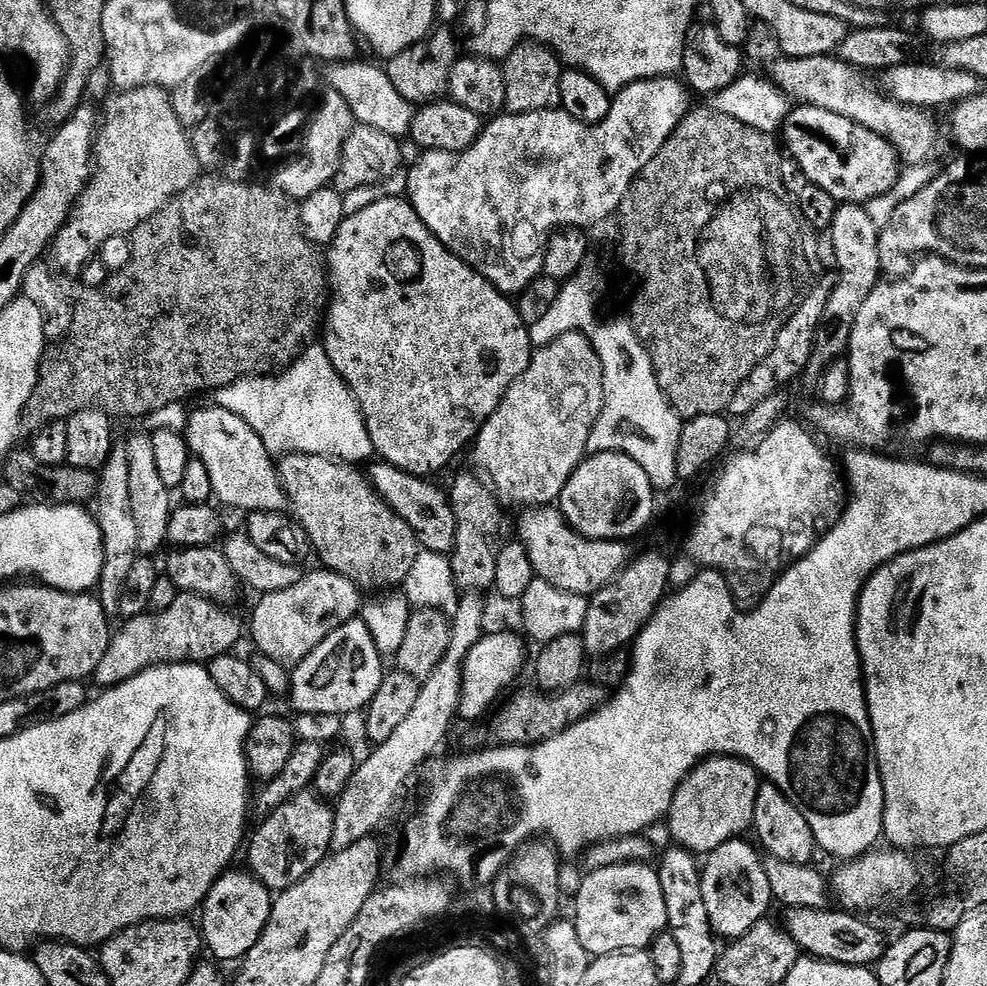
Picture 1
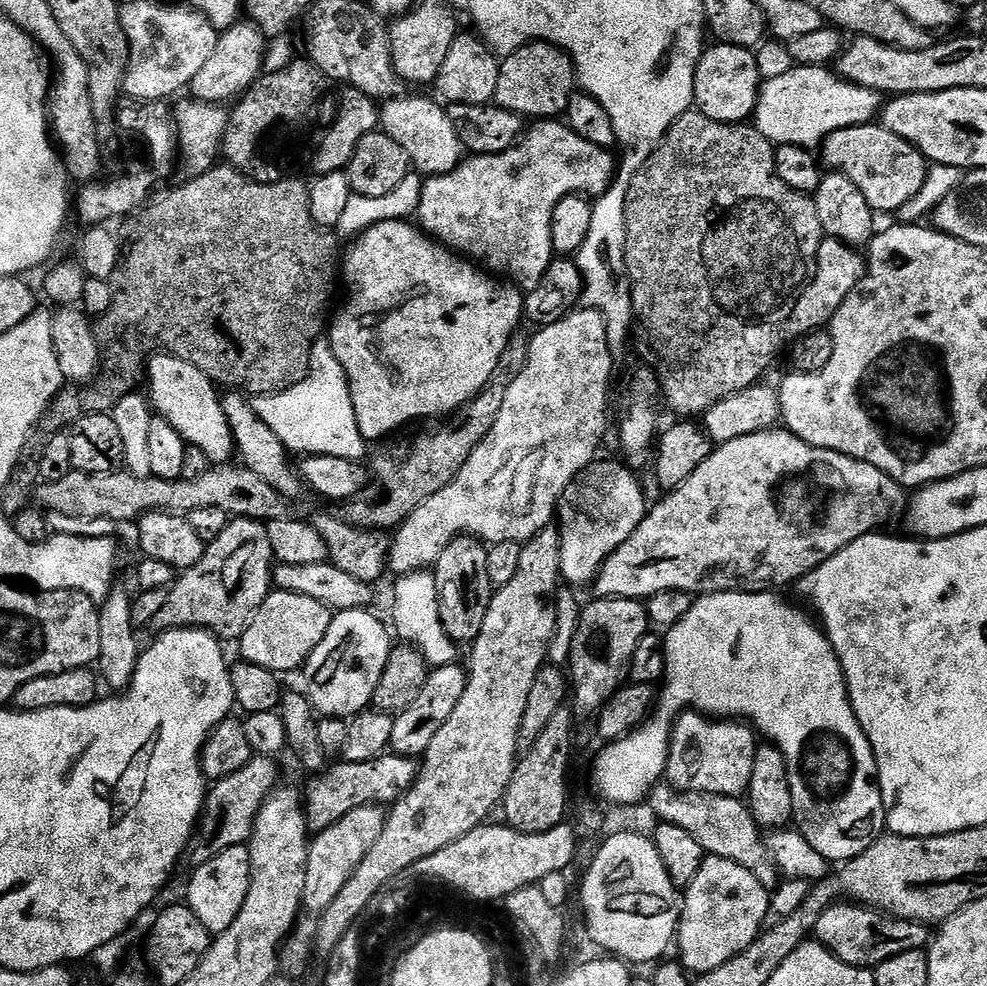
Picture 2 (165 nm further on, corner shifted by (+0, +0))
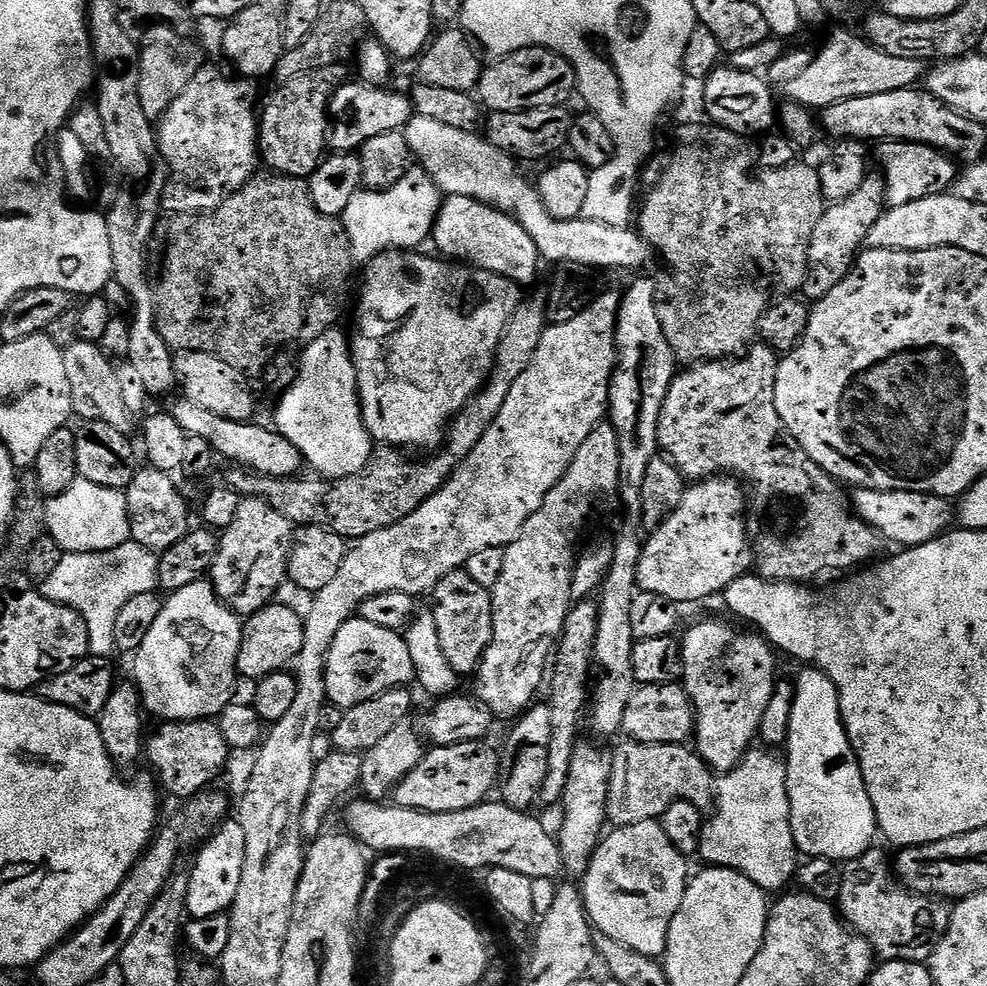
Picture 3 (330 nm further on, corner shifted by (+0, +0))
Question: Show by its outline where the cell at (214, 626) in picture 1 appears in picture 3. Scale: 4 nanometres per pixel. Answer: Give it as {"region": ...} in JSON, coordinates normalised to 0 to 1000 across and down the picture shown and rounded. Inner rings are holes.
{"region":[[[266,505],[244,506],[241,517],[237,521],[231,534],[226,537],[221,548],[219,565],[215,571],[213,581],[213,591],[219,603],[244,627],[255,625],[263,617],[277,612],[280,599],[284,596],[284,591],[289,591],[292,583],[292,563],[296,557],[296,541],[298,532],[278,513],[272,511]]]}

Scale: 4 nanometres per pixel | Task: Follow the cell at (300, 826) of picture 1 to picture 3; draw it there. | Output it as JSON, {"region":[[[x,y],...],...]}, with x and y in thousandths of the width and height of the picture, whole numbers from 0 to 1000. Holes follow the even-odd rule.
{"region":[[[469,751],[467,755],[452,755],[431,762],[430,767],[401,796],[399,814],[403,819],[418,819],[429,824],[459,824],[479,819],[495,810],[494,802],[505,795],[508,764],[494,753]]]}

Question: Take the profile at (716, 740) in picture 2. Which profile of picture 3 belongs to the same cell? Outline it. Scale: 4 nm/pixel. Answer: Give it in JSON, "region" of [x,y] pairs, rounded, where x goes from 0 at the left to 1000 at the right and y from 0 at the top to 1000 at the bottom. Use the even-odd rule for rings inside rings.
{"region":[[[713,629],[710,633],[703,634],[694,645],[691,645],[689,654],[693,672],[691,696],[697,701],[701,716],[705,719],[703,759],[708,763],[714,775],[729,785],[746,778],[763,758],[762,749],[764,752],[767,749],[772,736],[772,726],[777,716],[780,715],[781,706],[785,703],[788,691],[787,662],[773,645],[761,644],[749,645],[740,634],[733,633],[729,629]]]}

